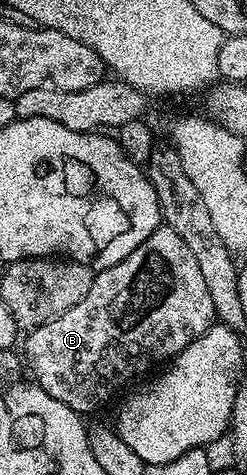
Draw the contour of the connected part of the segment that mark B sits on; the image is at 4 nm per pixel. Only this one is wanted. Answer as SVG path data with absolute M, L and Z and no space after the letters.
M162 224L155 232L151 232L151 236L147 236L147 240L143 240L143 244L139 244L139 248L135 248L135 252L131 252L131 256L119 260L119 264L115 264L111 268L96 271L91 288L87 288L87 296L83 296L83 300L79 300L79 304L75 304L75 308L67 308L67 312L63 312L63 316L55 316L55 320L47 320L47 324L39 324L33 330L28 331L24 335L23 362L27 370L29 366L30 372L33 373L32 381L41 386L43 392L47 392L47 396L55 396L55 400L59 400L59 404L67 404L67 408L71 408L75 413L88 416L92 410L99 409L120 386L127 385L132 378L139 377L144 370L151 369L156 362L168 363L170 358L183 352L183 348L187 348L187 344L195 341L200 334L206 334L214 322L210 293L207 292L206 281L203 280L203 275L199 270L198 261L195 260L195 256L192 255L191 249L187 248L182 237L177 235L171 227Z

